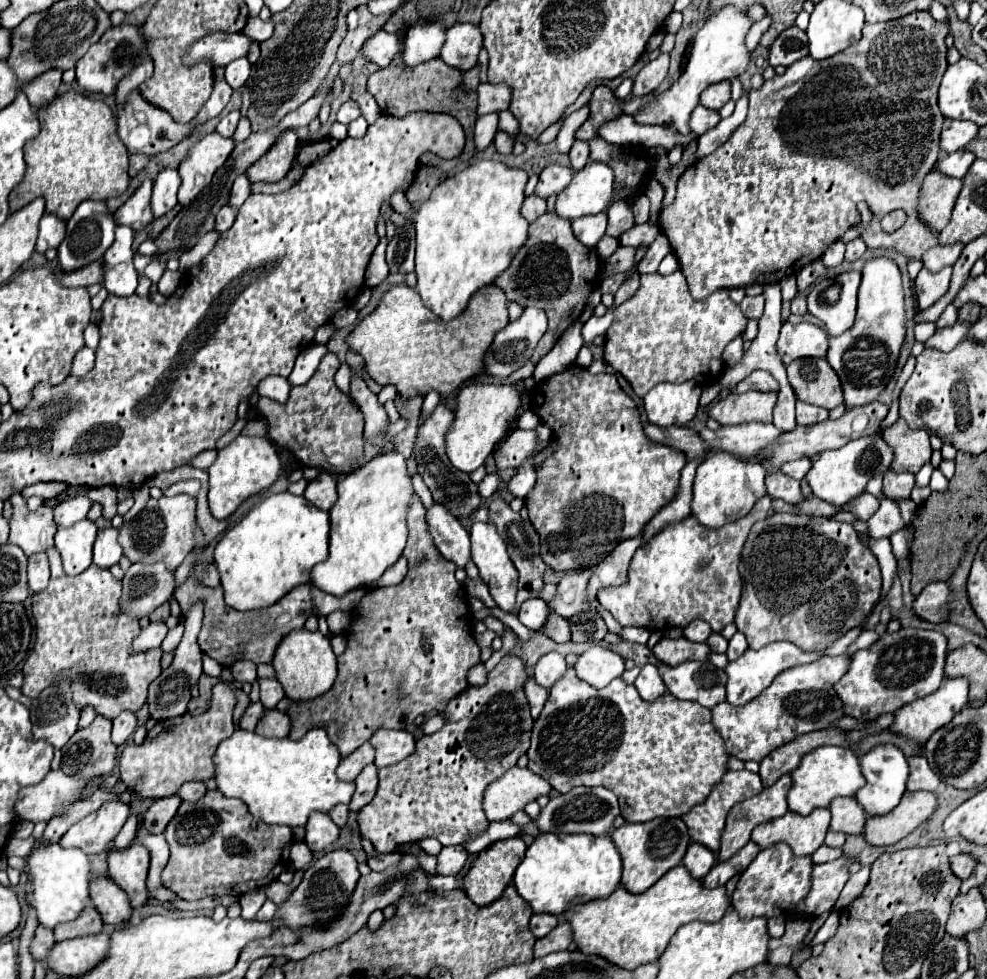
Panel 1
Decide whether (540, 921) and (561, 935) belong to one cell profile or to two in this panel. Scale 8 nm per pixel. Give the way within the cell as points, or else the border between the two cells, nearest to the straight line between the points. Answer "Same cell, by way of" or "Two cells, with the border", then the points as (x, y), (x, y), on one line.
Two cells, with the border (536, 939), (541, 939), (541, 937), (548, 935), (549, 931), (552, 931), (555, 927), (557, 927), (557, 925), (559, 925), (561, 921)

